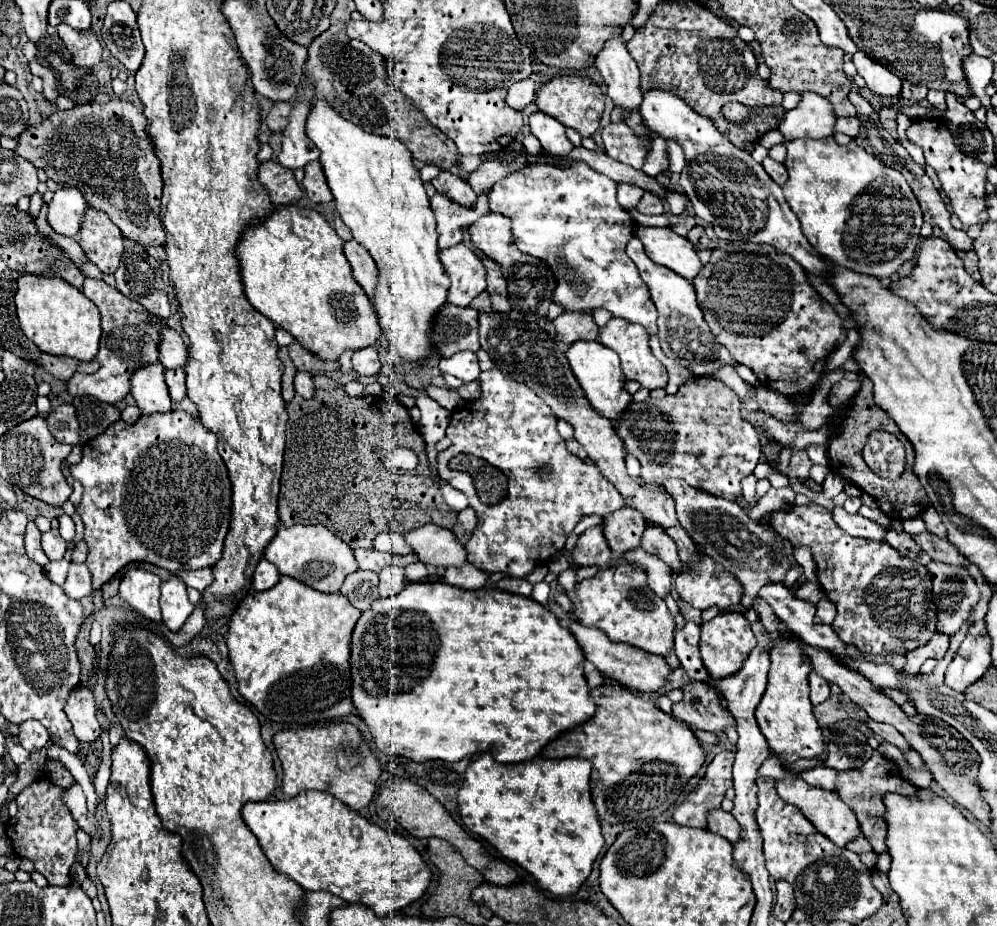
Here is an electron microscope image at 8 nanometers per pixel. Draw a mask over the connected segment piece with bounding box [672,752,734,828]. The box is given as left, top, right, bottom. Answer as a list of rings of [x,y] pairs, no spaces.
[[[720,752],[708,764],[704,778],[686,800],[674,810],[672,820],[680,826],[706,828],[706,816],[712,808],[720,808],[724,792],[732,788],[732,752]]]

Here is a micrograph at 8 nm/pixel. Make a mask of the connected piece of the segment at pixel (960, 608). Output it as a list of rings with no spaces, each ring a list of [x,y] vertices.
[[[930,562],[928,564],[930,576],[932,576],[932,584],[934,584],[934,604],[938,606],[938,632],[952,636],[972,614],[972,608],[978,604],[980,598],[980,590],[976,586],[976,582],[972,580],[972,576],[968,574],[966,566],[950,566],[950,564],[942,564],[942,562]]]

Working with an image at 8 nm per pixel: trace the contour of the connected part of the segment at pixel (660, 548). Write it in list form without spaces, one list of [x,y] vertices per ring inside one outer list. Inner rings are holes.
[[[646,524],[646,530],[644,530],[644,536],[642,536],[642,544],[640,546],[648,554],[654,554],[660,560],[664,560],[674,572],[678,572],[682,568],[682,562],[678,558],[674,540],[658,524]]]

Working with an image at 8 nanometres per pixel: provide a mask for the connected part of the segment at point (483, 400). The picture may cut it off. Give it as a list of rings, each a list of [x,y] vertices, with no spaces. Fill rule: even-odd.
[[[498,368],[480,372],[480,386],[482,396],[478,400],[466,402],[464,406],[452,412],[446,430],[446,436],[452,440],[452,446],[444,452],[438,452],[436,462],[438,470],[442,470],[448,466],[450,458],[458,454],[470,454],[486,460],[490,466],[494,466],[506,476],[508,484],[506,488],[498,486],[494,504],[470,504],[478,516],[478,524],[476,532],[466,544],[466,552],[468,562],[476,564],[486,572],[504,572],[514,578],[524,578],[528,570],[532,570],[540,562],[546,562],[550,556],[564,548],[568,534],[574,530],[582,516],[608,516],[610,512],[624,506],[624,498],[620,496],[620,492],[616,492],[616,488],[612,488],[612,482],[600,472],[600,468],[594,468],[592,464],[586,464],[584,460],[568,452],[564,438],[556,430],[558,418],[536,396],[536,392],[502,374]]]

